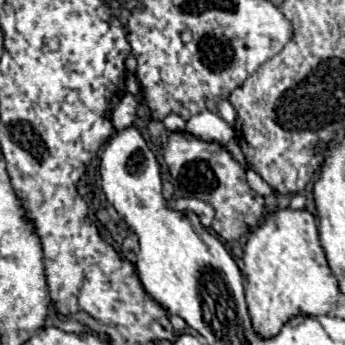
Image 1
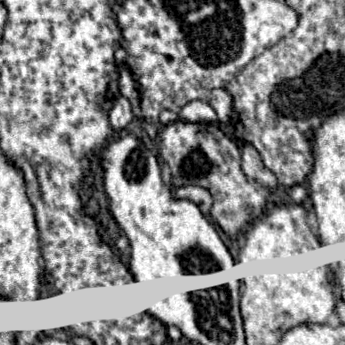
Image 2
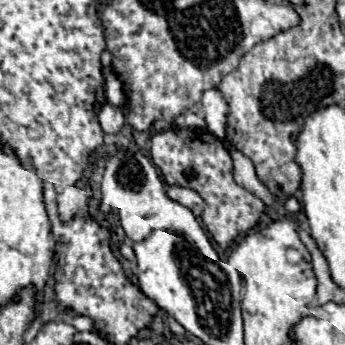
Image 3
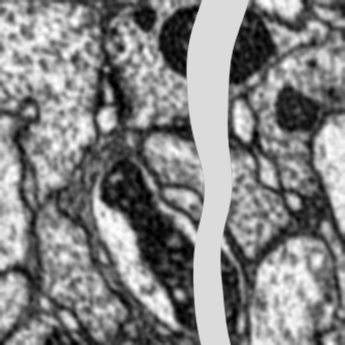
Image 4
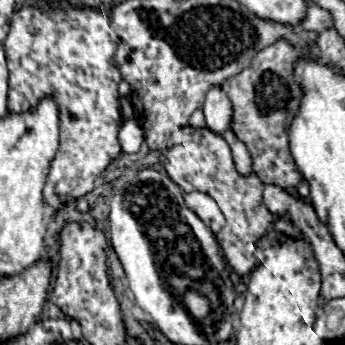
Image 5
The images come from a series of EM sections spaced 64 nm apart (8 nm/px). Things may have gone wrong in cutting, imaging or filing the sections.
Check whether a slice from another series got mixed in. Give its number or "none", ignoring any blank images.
none

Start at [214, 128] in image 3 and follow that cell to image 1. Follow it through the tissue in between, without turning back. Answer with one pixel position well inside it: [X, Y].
[227, 112]

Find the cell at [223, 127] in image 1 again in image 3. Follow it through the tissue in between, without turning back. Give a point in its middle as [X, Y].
[189, 120]

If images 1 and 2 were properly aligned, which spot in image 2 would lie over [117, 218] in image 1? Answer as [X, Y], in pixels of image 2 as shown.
[117, 216]

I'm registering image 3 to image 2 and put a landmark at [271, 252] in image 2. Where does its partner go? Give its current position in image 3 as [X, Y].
[262, 256]

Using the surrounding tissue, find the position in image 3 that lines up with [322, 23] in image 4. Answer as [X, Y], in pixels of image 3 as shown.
[301, 13]

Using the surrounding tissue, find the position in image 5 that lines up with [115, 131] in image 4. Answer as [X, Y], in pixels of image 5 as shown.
[139, 148]

